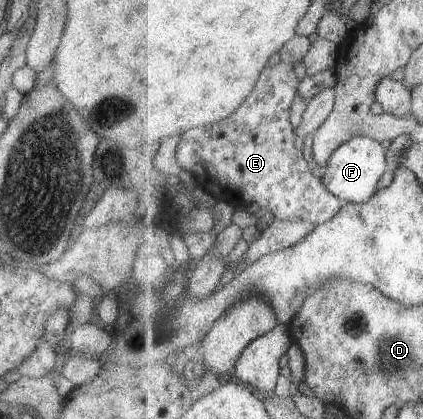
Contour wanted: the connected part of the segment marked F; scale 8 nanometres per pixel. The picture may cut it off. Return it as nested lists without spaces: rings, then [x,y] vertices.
[[[356,136],[334,152],[334,156],[323,169],[321,179],[325,188],[340,199],[348,203],[366,203],[378,191],[377,184],[387,170],[390,169],[383,144],[371,137]]]

